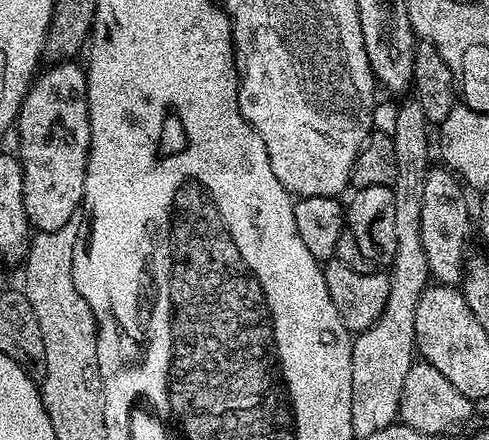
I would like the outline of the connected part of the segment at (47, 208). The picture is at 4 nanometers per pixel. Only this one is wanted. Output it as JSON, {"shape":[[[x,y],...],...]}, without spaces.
{"shape":[[[56,62],[41,71],[33,79],[32,86],[20,104],[18,129],[20,128],[20,149],[18,155],[24,171],[22,194],[26,206],[26,218],[36,232],[62,230],[81,207],[88,165],[88,147],[92,141],[92,114],[90,111],[90,93],[88,74],[76,62]]]}

